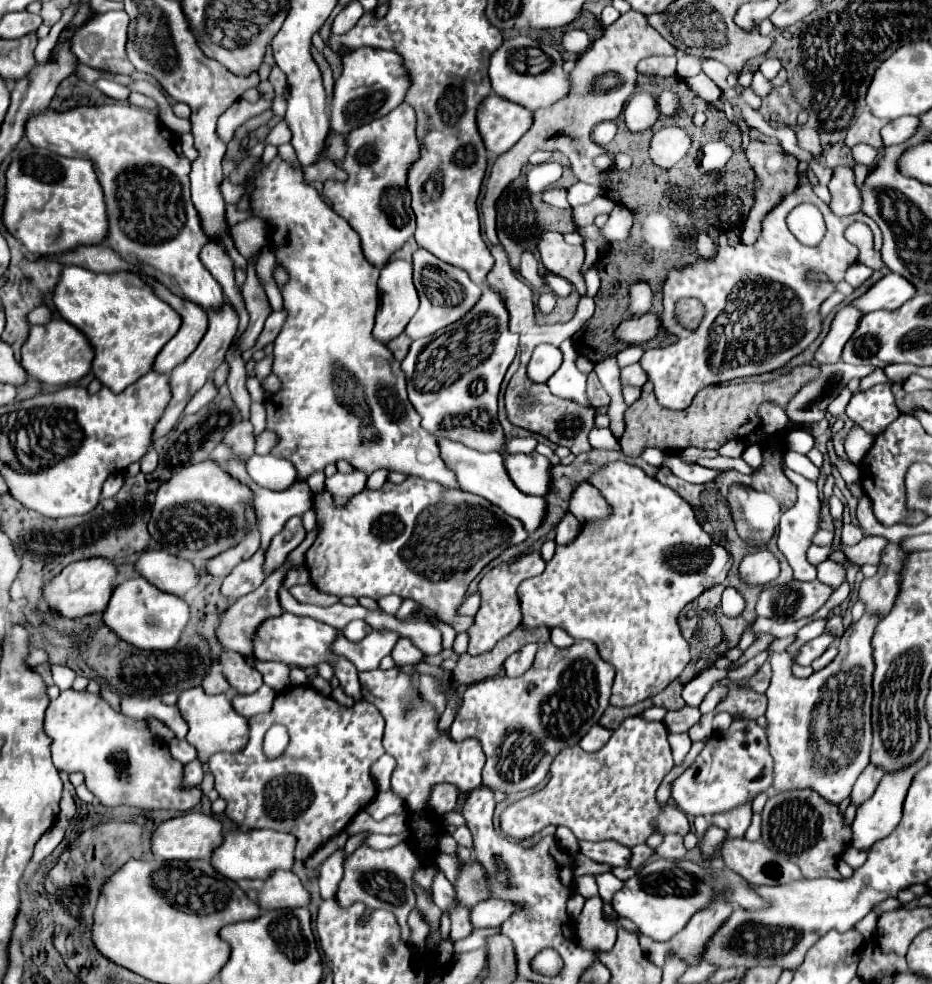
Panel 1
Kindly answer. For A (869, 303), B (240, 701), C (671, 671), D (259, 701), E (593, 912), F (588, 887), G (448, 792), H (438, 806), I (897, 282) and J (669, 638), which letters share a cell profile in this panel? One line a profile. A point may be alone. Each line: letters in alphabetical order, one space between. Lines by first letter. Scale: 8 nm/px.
A I
B D
C J
E
F
G H

